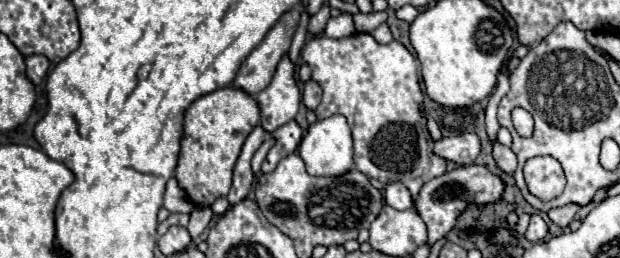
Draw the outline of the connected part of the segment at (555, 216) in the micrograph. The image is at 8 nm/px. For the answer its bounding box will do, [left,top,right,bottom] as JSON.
[548,206,580,228]

